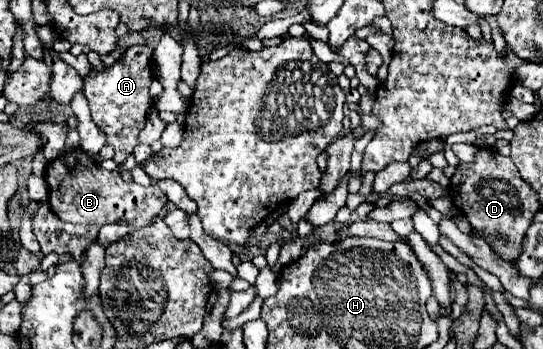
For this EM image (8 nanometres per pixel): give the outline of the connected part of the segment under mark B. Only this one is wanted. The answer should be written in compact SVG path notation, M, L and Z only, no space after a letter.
M80 147L48 161L44 181L50 189L48 205L52 213L68 223L98 227L106 223L128 223L132 229L142 229L144 225L150 225L168 203L166 195L156 185L142 187L134 181L126 183L118 171L104 171Z

